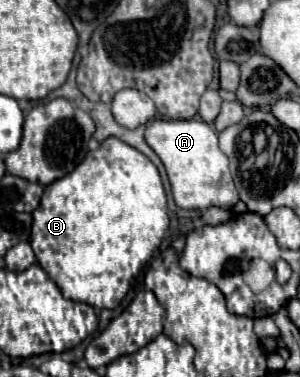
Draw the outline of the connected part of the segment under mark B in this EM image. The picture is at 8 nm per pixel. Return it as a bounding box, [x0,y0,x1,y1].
[30,137,170,309]

